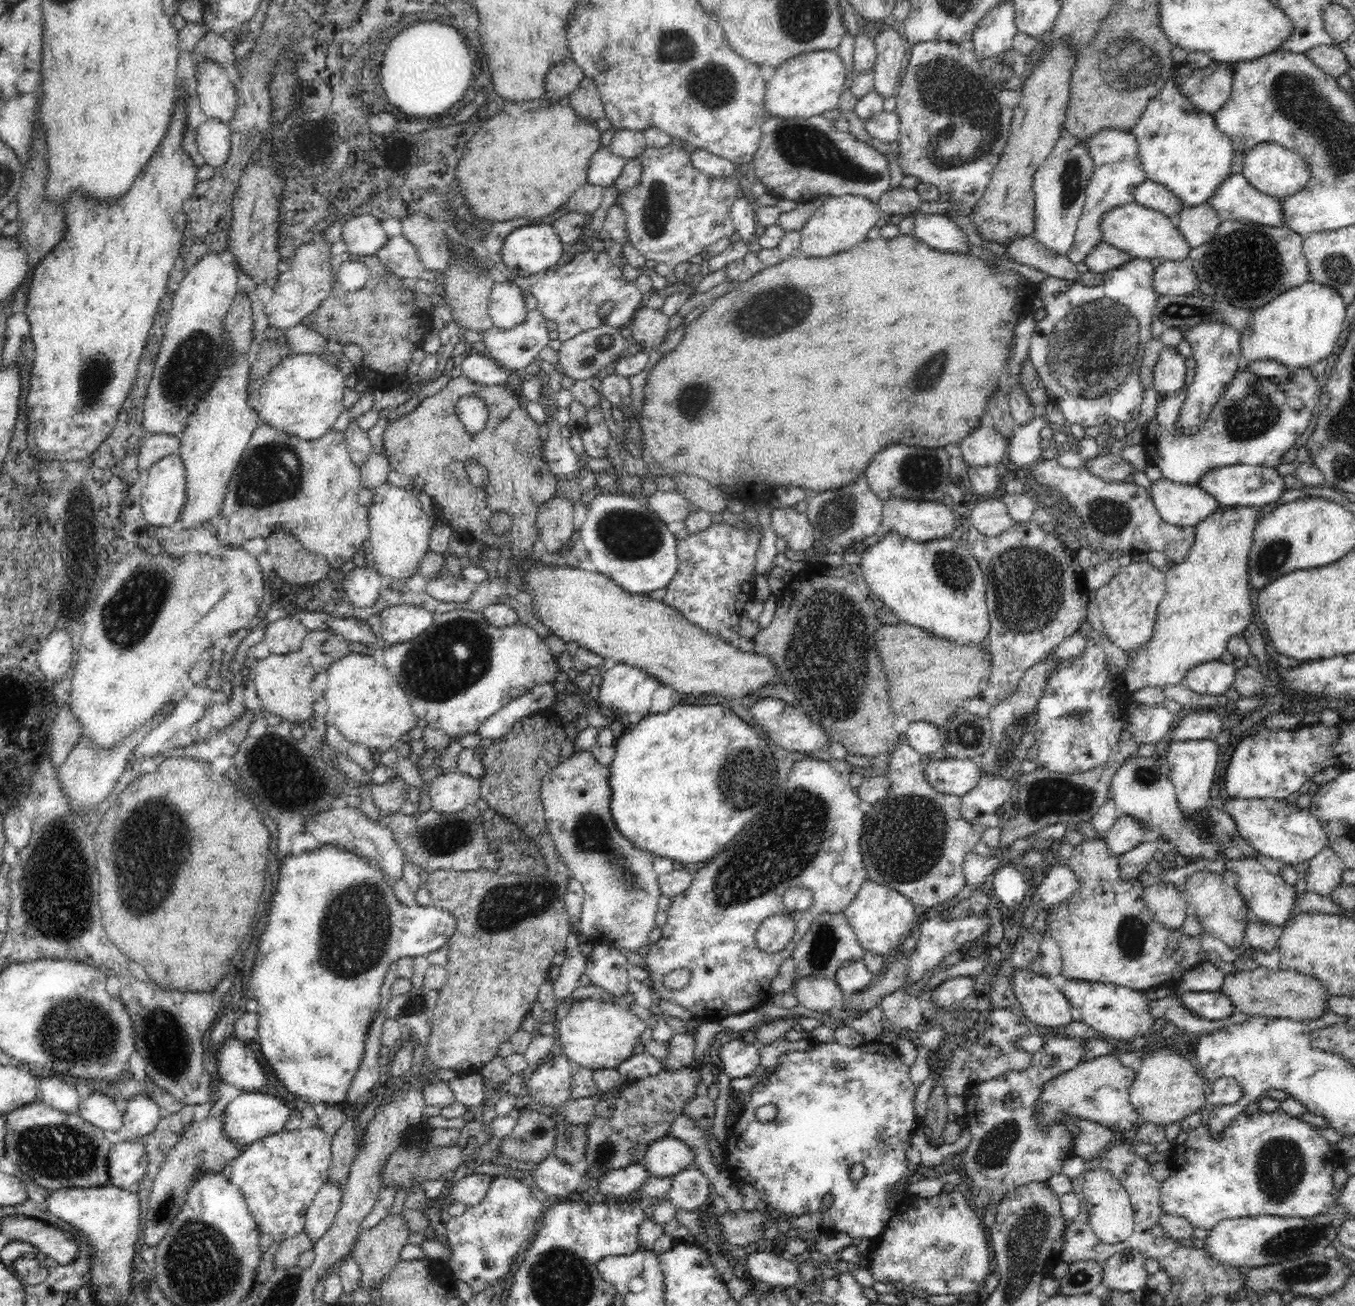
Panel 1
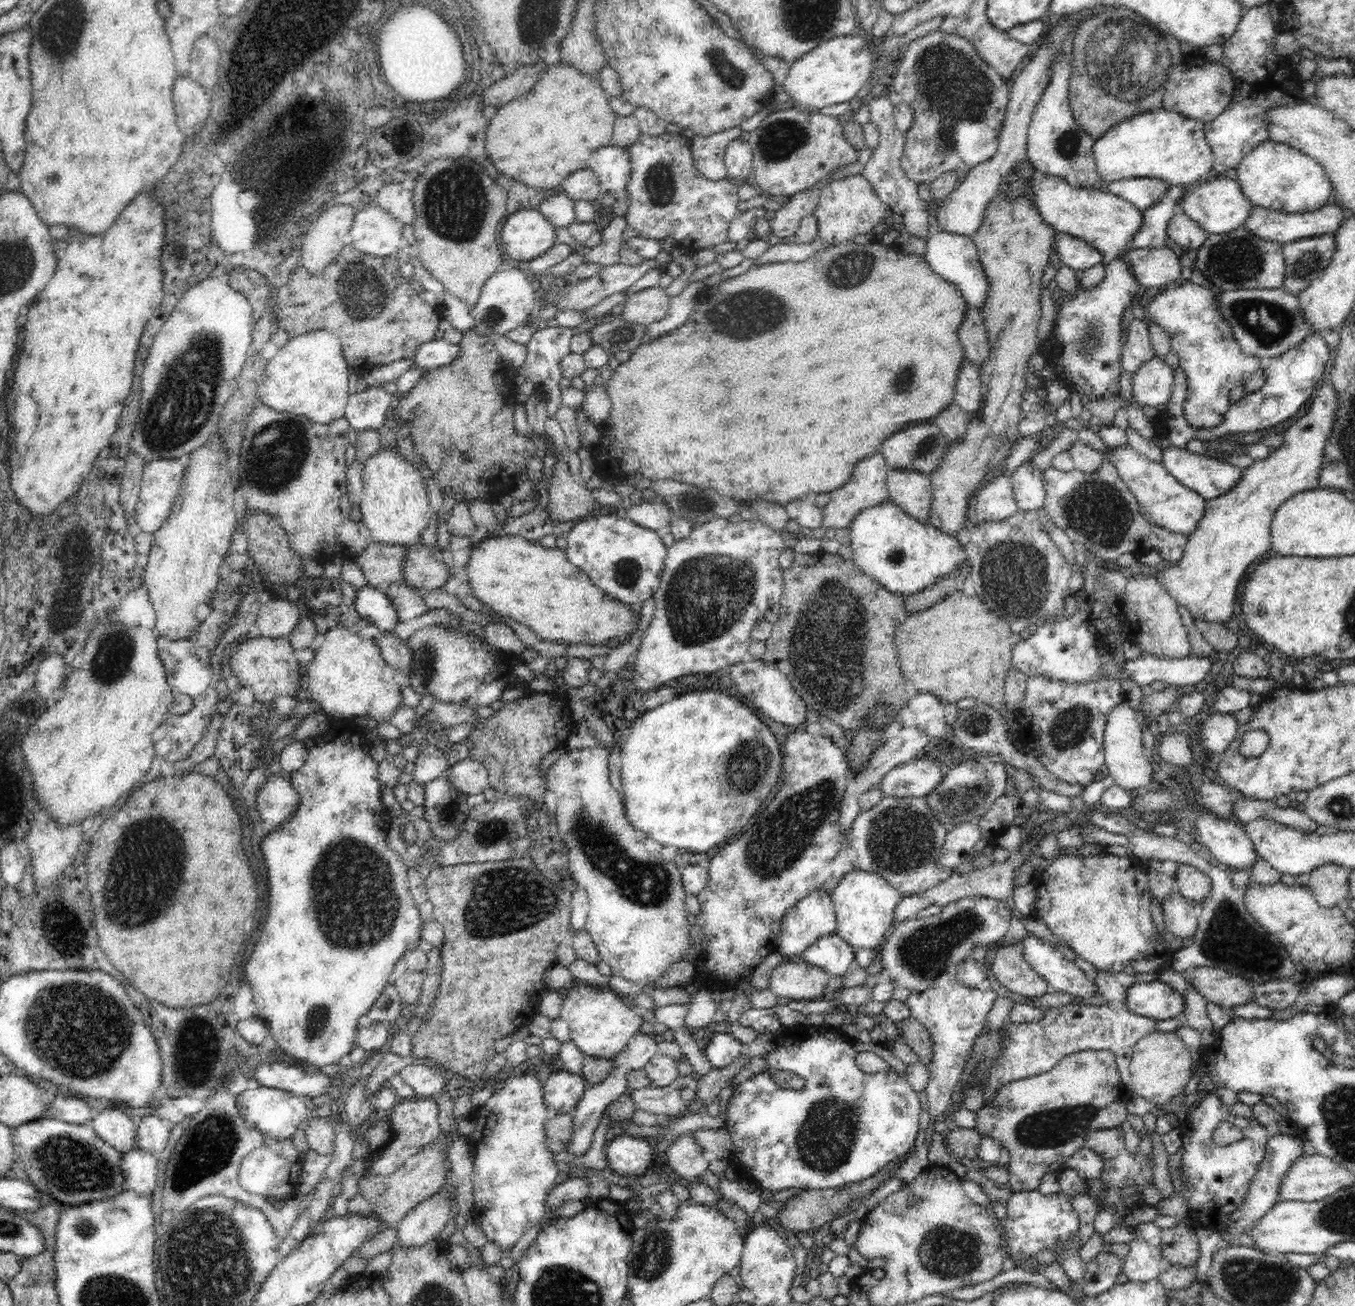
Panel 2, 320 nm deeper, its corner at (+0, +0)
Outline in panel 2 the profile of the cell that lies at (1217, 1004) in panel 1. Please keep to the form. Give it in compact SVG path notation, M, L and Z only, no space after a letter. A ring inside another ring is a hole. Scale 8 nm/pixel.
M1160 979L1136 982L1126 992L1126 1010L1152 1019L1174 1019L1183 1015L1185 998Z

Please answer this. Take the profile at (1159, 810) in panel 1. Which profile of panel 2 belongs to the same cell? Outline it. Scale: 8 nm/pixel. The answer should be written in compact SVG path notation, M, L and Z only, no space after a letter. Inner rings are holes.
M1128 700L1117 704L1108 713L1104 729L1103 749L1105 764L1114 778L1114 784L1122 789L1132 792L1134 789L1143 789L1152 780L1152 762L1150 757L1142 752L1142 726L1136 716L1136 711L1128 703Z

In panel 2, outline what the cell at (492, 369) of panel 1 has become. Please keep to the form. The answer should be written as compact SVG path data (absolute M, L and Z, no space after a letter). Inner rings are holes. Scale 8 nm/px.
M434 339L425 342L415 350L412 360L414 366L427 371L431 368L440 368L450 364L459 355L459 346L444 339Z

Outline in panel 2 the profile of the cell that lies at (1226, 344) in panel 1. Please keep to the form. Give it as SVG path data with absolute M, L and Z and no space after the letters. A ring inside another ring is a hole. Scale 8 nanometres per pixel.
M1186 280L1179 286L1172 284L1161 289L1160 293L1150 300L1146 300L1146 306L1143 307L1151 318L1150 322L1168 333L1171 352L1178 355L1178 366L1184 370L1185 376L1187 376L1187 389L1182 411L1184 411L1188 423L1196 429L1198 427L1209 429L1220 424L1226 410L1231 405L1230 399L1228 399L1230 390L1234 386L1243 385L1256 370L1260 370L1260 360L1256 356L1244 353L1240 344L1236 342L1232 327L1228 325L1228 321L1224 319L1220 307L1218 307L1217 294L1218 291L1206 282L1200 282L1200 286L1198 286L1198 284Z

